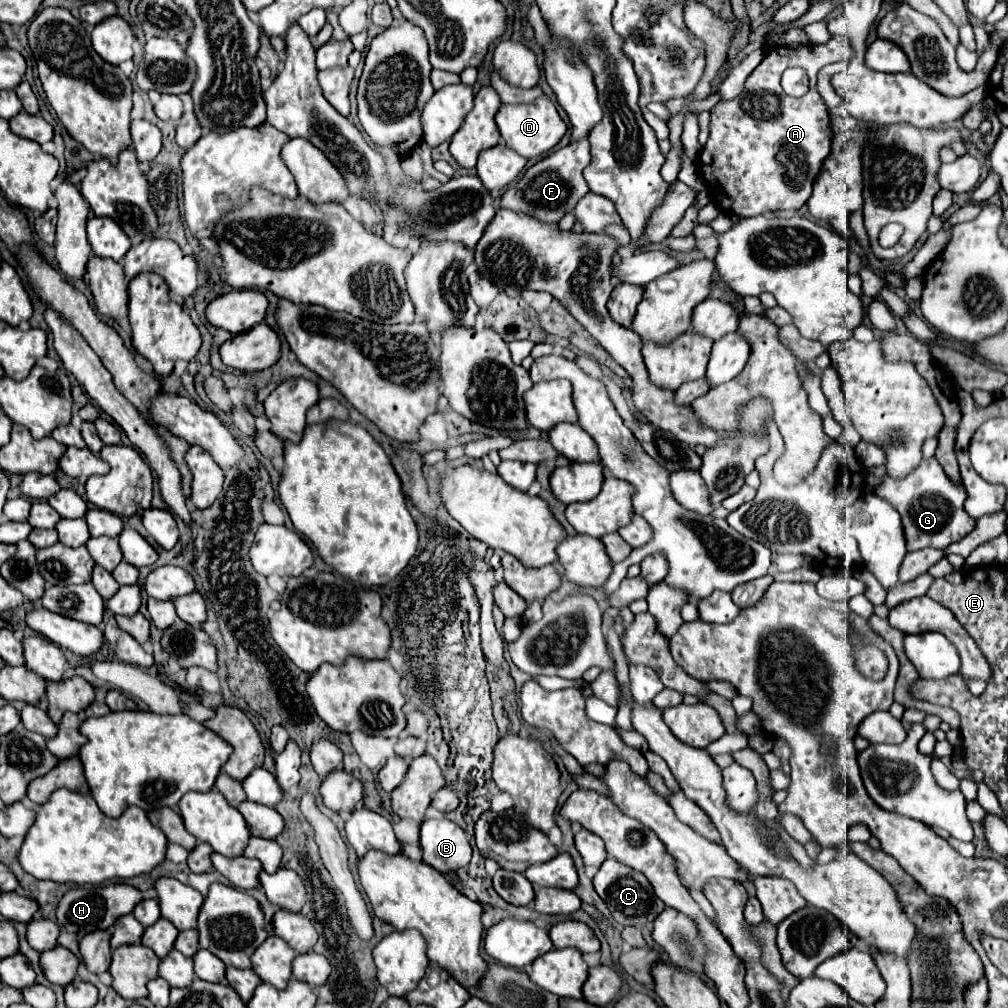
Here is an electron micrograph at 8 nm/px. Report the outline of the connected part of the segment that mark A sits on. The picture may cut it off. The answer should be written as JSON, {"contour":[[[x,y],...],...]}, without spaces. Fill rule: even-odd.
{"contour":[[[831,38],[827,44],[811,44],[799,50],[789,48],[773,48],[765,60],[757,66],[757,70],[747,78],[745,90],[741,96],[719,102],[711,108],[711,132],[709,140],[699,156],[699,170],[713,194],[719,200],[719,206],[727,212],[735,212],[737,216],[759,216],[779,210],[799,210],[811,196],[813,180],[817,178],[823,160],[831,152],[831,128],[829,114],[823,98],[817,92],[817,72],[825,64],[837,62],[843,58],[843,46]],[[789,66],[805,68],[811,78],[811,88],[801,98],[791,98],[781,88],[781,74]]]}

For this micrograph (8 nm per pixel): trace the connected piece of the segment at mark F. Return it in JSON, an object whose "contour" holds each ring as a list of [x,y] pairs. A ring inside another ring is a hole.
{"contour":[[[587,136],[579,142],[571,142],[569,146],[551,152],[547,158],[533,164],[501,198],[503,208],[511,208],[517,212],[533,214],[543,222],[559,222],[575,204],[589,192],[589,186],[583,178],[583,168],[591,162],[589,140]]]}

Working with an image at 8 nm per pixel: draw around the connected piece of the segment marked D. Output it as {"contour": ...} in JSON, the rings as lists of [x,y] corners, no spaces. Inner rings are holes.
{"contour":[[[547,96],[537,98],[533,104],[517,104],[517,106],[505,104],[497,112],[495,122],[497,122],[497,128],[499,128],[501,138],[505,140],[507,148],[515,150],[517,154],[521,154],[527,160],[549,152],[553,146],[559,144],[559,140],[567,132],[567,124],[561,120],[557,108],[553,106],[553,102]]]}

